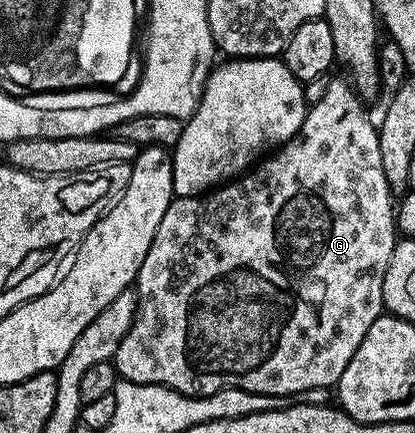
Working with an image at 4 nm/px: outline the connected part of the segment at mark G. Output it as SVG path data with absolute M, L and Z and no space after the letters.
M332 77L325 88L325 96L321 96L317 104L308 106L307 115L298 132L274 153L264 157L254 168L210 192L193 198L172 200L161 219L161 225L157 227L157 236L153 236L153 244L149 244L149 252L145 252L145 264L141 264L139 275L133 283L137 296L135 319L125 332L125 340L121 340L113 359L116 375L122 381L164 386L194 398L218 390L283 398L286 394L323 390L326 386L334 387L338 383L341 372L345 372L345 364L349 364L349 360L353 360L353 352L357 352L357 344L365 340L365 332L369 332L373 320L384 313L385 272L389 268L389 260L397 241L397 202L391 186L385 180L385 168L381 168L379 131L363 106L366 106L364 99L360 98L346 77Z

